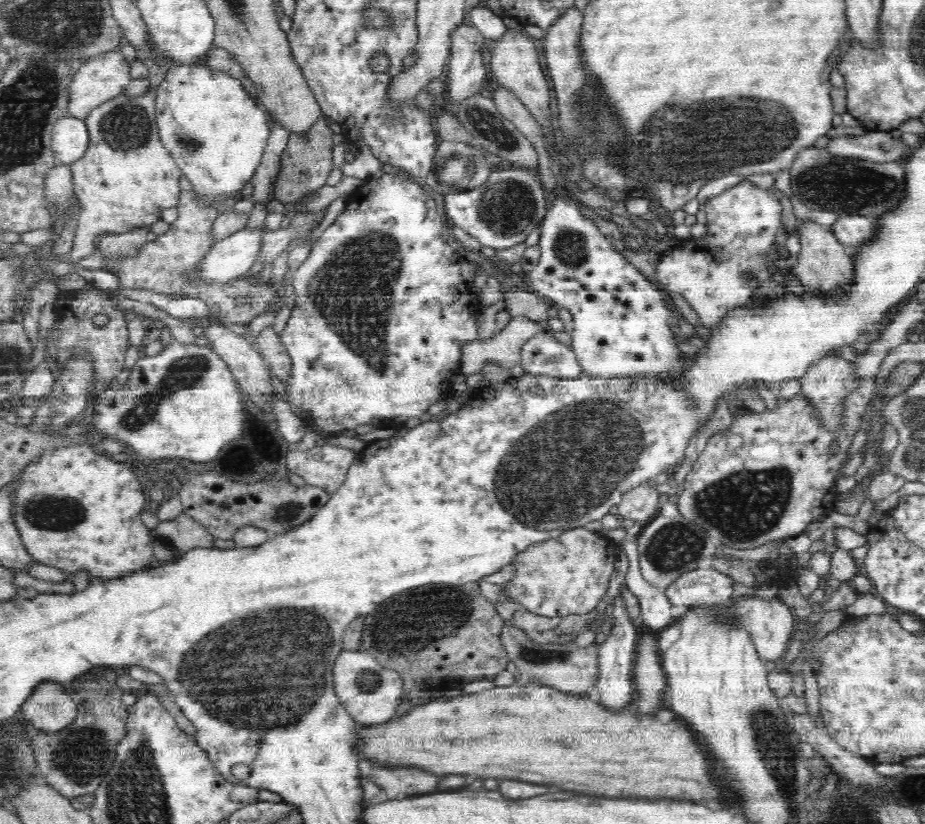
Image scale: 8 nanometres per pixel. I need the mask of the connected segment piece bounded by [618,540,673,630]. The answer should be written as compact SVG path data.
M622 541L618 549L623 550L629 560L629 569L624 576L624 584L638 598L644 624L660 630L670 625L673 604L665 591L653 587L644 580L639 565L639 552L636 541Z

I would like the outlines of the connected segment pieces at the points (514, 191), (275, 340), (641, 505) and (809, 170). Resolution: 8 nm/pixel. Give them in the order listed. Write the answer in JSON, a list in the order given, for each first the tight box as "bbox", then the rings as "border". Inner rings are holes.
[{"bbox":[445,165,548,249],"border":[[[511,165],[491,171],[480,186],[445,194],[445,217],[469,237],[479,240],[483,247],[508,249],[525,243],[528,234],[540,227],[546,216],[548,192],[534,171]]]},{"bbox":[255,325,292,383],"border":[[[268,325],[260,334],[255,340],[256,348],[268,363],[272,375],[284,383],[292,372],[290,355],[272,325]]]},{"bbox":[618,484,660,522],"border":[[[640,484],[624,494],[618,504],[618,516],[621,519],[649,522],[658,512],[658,495],[660,490],[648,484]]]},{"bbox":[790,147,905,217],"border":[[[805,147],[790,166],[791,191],[810,210],[827,210],[838,216],[879,217],[890,212],[905,196],[903,161],[877,163],[858,157],[832,155],[824,149]]]}]

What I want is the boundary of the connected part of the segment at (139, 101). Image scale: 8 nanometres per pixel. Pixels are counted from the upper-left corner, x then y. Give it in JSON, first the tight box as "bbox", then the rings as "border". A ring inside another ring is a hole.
{"bbox":[68,89,182,265],"border":[[[151,89],[139,96],[120,93],[87,114],[88,148],[82,158],[69,165],[80,212],[68,264],[78,265],[83,258],[93,256],[96,237],[151,226],[161,220],[164,209],[178,204],[182,173],[160,140],[155,98],[156,91]]]}

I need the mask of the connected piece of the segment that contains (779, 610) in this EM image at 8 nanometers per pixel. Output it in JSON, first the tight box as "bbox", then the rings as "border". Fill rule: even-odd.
{"bbox":[734,596,797,662],"border":[[[746,596],[737,599],[734,606],[734,613],[740,619],[740,623],[748,629],[753,637],[754,646],[757,649],[759,658],[766,661],[779,662],[788,647],[790,636],[796,631],[797,618],[795,613],[777,597],[771,600],[754,599]]]}

